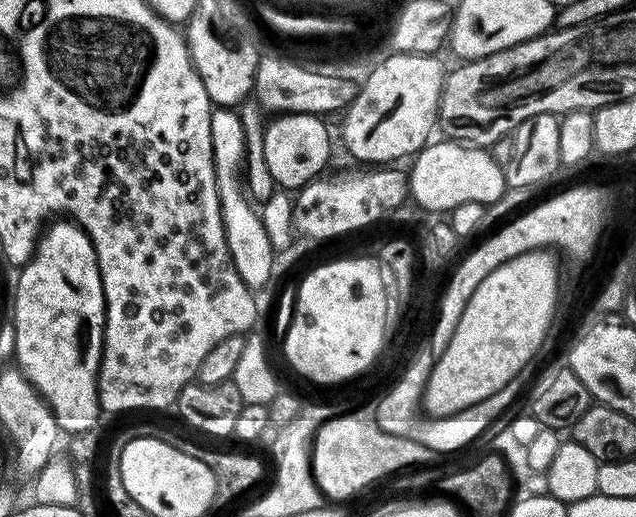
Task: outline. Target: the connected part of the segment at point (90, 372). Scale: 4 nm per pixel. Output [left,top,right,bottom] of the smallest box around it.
[16,220,104,435]

